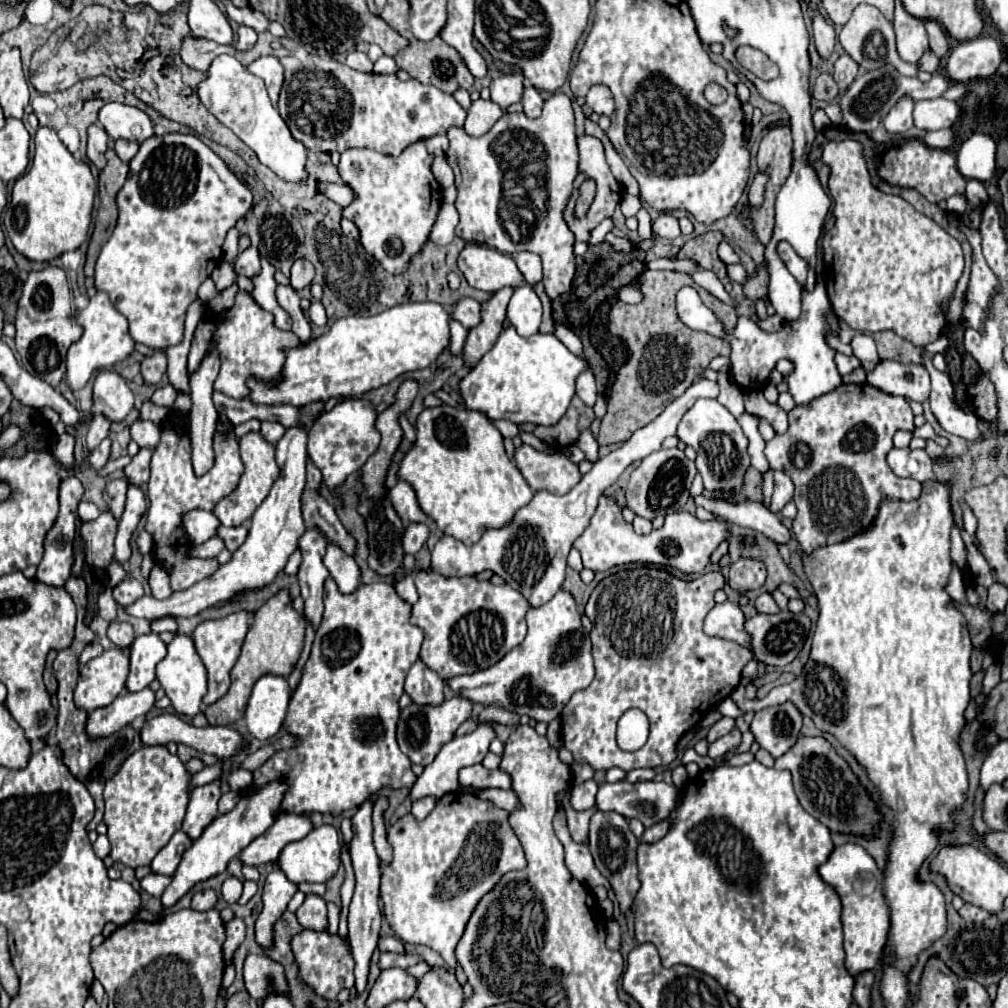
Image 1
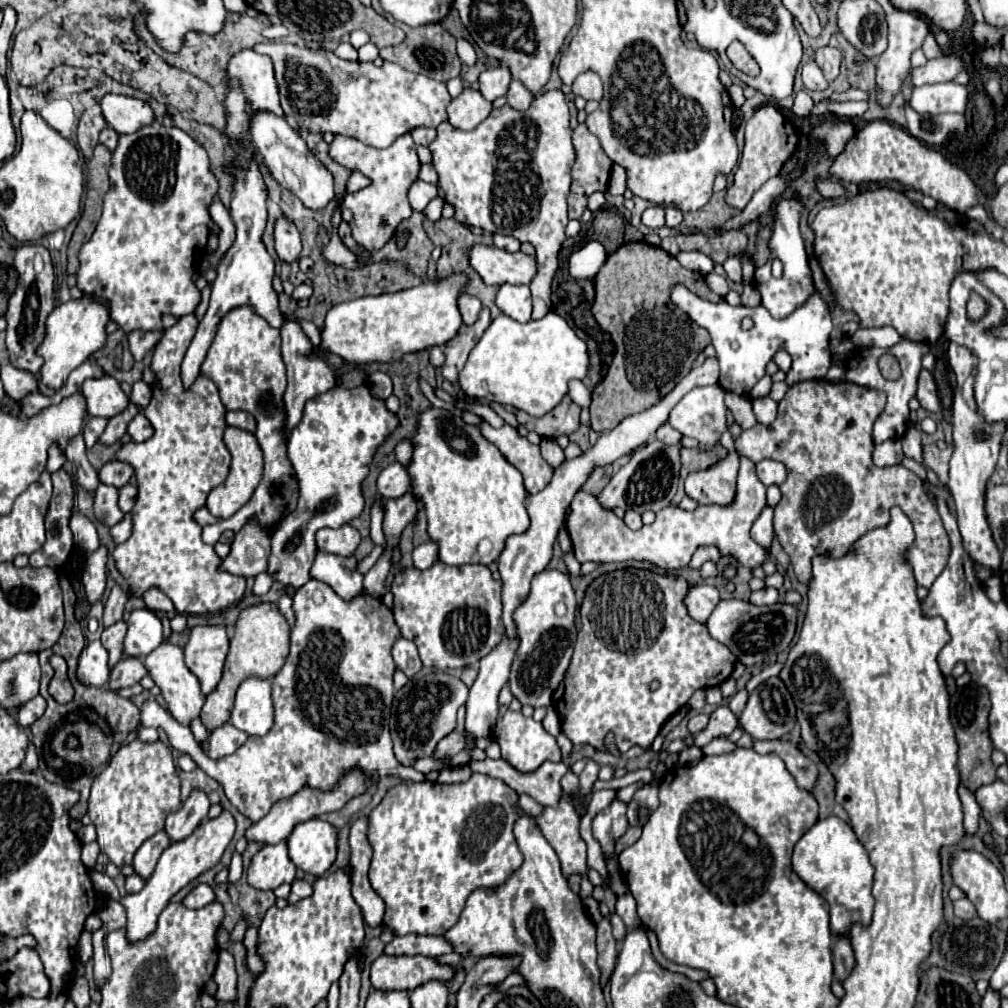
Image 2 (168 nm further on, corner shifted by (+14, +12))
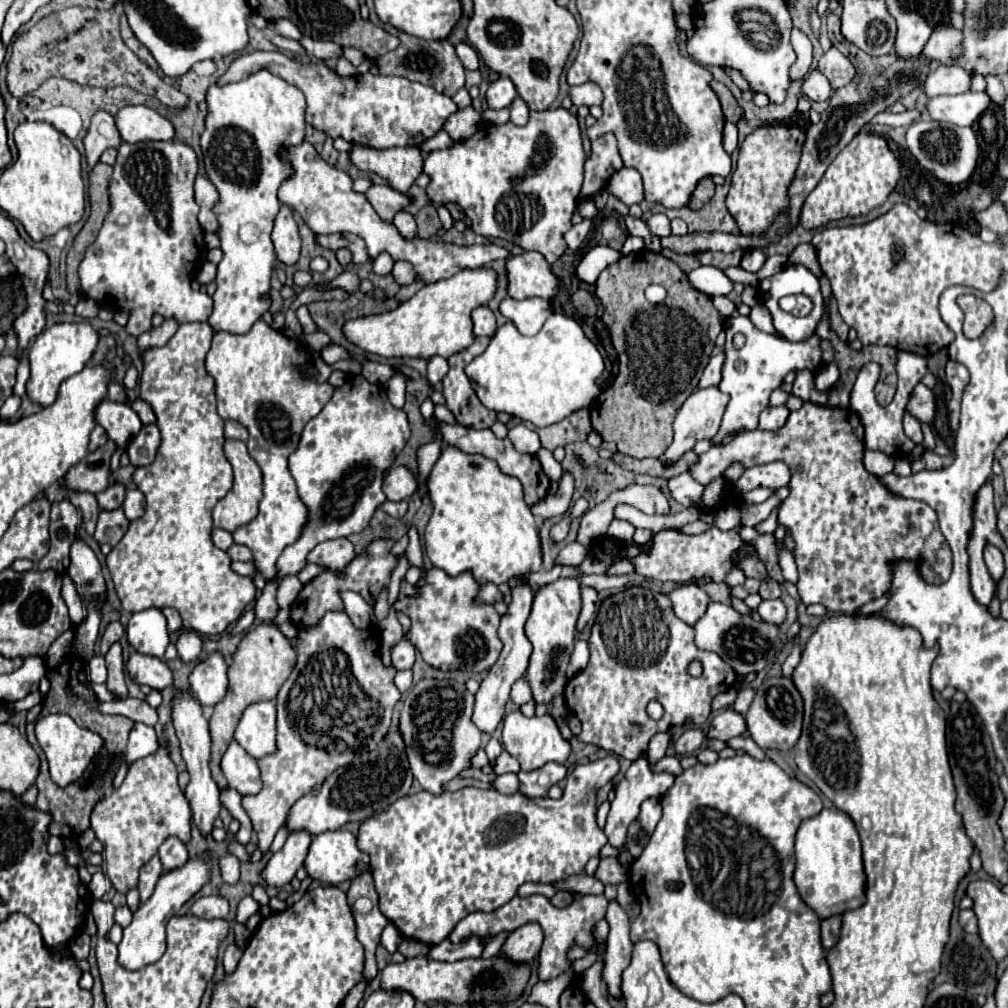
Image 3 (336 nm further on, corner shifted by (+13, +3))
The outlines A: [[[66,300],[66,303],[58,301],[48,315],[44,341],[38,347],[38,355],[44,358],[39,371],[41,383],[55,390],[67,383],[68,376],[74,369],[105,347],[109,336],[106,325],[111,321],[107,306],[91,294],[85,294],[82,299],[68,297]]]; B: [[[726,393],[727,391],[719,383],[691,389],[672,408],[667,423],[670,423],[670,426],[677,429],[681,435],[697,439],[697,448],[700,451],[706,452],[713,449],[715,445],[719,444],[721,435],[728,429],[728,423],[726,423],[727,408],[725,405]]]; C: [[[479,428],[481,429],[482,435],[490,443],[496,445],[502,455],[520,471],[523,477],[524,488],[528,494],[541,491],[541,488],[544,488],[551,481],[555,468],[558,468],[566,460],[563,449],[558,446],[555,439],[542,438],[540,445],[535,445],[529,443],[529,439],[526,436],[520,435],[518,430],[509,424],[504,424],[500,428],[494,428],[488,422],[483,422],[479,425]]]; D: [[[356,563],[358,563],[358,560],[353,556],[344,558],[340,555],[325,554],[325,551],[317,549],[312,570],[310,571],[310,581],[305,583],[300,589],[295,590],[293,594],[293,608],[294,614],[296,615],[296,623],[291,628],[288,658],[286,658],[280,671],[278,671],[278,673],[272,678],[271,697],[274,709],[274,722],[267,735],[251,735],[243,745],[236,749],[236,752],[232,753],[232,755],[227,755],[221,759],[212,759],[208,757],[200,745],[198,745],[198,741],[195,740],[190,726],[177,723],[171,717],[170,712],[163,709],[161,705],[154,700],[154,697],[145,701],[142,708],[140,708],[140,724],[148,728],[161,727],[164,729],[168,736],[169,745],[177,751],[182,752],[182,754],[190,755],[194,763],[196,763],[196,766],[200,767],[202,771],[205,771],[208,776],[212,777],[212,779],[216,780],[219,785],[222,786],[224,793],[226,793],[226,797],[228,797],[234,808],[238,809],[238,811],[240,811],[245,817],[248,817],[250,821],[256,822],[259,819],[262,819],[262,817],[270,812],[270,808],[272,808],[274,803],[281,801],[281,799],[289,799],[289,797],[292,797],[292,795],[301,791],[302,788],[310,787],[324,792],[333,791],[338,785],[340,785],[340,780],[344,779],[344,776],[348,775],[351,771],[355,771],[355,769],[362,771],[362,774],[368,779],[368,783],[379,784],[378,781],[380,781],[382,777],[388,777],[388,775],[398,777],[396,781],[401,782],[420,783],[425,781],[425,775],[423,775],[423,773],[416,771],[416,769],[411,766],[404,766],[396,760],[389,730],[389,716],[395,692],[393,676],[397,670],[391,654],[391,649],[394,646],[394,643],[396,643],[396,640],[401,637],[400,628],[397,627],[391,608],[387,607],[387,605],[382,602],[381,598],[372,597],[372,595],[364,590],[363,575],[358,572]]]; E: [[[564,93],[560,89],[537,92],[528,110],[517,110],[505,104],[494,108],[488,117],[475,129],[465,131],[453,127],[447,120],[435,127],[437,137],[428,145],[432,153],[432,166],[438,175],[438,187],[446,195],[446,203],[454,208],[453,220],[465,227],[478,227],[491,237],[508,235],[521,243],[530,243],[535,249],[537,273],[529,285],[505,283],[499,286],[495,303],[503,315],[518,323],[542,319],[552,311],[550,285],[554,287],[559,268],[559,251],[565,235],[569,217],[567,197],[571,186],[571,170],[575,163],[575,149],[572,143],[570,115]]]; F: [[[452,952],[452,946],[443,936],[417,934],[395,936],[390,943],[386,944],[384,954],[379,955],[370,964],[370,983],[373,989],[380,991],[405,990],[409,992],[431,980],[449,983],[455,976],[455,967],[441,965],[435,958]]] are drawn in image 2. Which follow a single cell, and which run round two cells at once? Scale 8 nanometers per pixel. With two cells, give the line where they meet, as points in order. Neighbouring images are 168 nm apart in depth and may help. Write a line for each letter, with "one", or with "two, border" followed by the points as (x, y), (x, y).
A: one
B: one
C: two, border (539, 445), (541, 456), (554, 468)
D: two, border (311, 578), (322, 580), (345, 600), (363, 590)
E: two, border (529, 285), (532, 304), (531, 319)
F: two, border (384, 954), (421, 954), (434, 958)

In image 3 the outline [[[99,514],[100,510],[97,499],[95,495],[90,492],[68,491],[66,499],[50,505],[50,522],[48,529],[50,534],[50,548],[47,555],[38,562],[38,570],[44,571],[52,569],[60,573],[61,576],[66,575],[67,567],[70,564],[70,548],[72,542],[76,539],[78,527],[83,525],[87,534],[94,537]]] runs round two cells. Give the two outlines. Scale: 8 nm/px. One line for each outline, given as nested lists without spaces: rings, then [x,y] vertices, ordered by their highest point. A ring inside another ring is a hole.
[[[68,491],[66,499],[69,499],[74,506],[82,511],[82,525],[85,527],[87,534],[94,537],[96,524],[100,514],[99,505],[94,494],[90,492],[73,492]]]
[[[69,499],[50,505],[50,548],[38,562],[38,570],[52,569],[61,576],[66,575],[70,564],[70,548],[76,539],[78,527],[82,525],[82,511]]]

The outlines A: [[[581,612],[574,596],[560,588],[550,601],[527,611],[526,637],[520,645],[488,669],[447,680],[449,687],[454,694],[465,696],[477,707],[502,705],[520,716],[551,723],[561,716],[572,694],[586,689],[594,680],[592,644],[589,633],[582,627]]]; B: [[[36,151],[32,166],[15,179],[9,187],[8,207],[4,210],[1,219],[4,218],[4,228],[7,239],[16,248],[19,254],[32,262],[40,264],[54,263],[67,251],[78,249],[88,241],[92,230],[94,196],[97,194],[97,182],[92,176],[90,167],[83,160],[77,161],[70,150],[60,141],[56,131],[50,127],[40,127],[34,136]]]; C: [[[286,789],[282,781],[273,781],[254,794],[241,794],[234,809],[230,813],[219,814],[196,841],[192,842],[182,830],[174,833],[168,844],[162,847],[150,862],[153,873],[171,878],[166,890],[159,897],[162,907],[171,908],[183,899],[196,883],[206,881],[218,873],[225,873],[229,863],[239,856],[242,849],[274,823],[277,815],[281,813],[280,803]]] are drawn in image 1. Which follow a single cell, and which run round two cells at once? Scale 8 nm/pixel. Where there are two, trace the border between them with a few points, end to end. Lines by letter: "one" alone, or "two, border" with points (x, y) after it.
A: one
B: one
C: two, border (193, 842), (181, 855), (181, 859), (171, 877)

